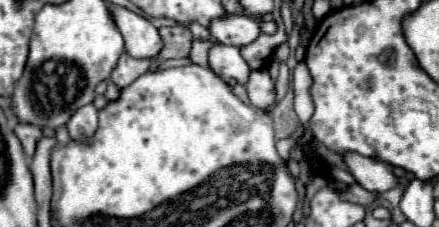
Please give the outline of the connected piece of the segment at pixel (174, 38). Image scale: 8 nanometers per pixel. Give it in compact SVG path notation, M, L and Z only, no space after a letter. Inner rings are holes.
M181 24L163 26L159 28L159 34L163 36L163 60L189 56L193 34L187 26L181 26Z

